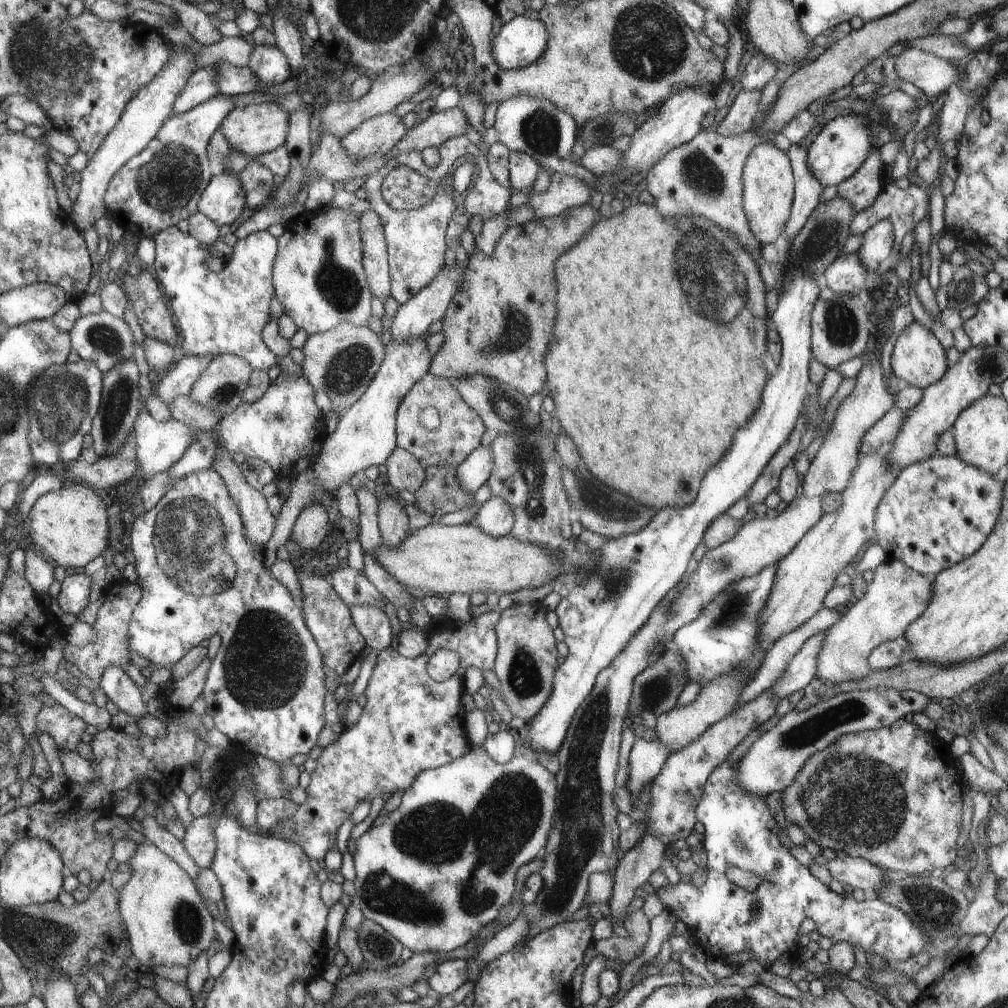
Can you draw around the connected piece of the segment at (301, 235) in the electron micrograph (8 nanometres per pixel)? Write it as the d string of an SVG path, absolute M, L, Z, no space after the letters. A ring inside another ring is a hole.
M339 207L306 212L285 225L285 232L279 237L279 256L274 264L275 293L285 307L284 312L309 335L327 331L343 320L368 325L372 312L372 290L364 264L363 238L360 217Z

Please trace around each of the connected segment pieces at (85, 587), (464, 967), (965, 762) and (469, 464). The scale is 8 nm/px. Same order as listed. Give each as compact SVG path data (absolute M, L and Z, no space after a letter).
M82 571L71 572L62 584L62 591L58 601L61 608L79 617L86 613L92 594L93 575L86 575Z
M456 959L442 961L437 966L436 972L426 979L432 988L432 994L439 994L443 997L458 990L468 981L468 976L468 962L464 959Z
M971 752L963 754L959 758L959 762L961 768L964 769L965 780L975 790L996 793L1007 788L1000 775L990 772Z
M480 444L458 465L457 479L465 491L476 493L489 479L493 466L492 447Z

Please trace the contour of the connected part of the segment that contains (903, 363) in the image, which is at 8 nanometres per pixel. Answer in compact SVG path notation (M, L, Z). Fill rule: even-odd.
M913 322L906 326L898 336L892 352L891 367L893 368L892 373L898 378L904 379L909 385L914 385L920 390L924 390L927 386L934 385L935 382L940 381L947 374L946 350L942 348L940 340L930 332L929 328Z

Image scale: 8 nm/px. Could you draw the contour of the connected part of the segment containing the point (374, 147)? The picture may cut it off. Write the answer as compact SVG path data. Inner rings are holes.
M390 111L364 121L341 138L341 145L350 157L365 159L370 155L384 156L404 138L407 131L402 117Z

